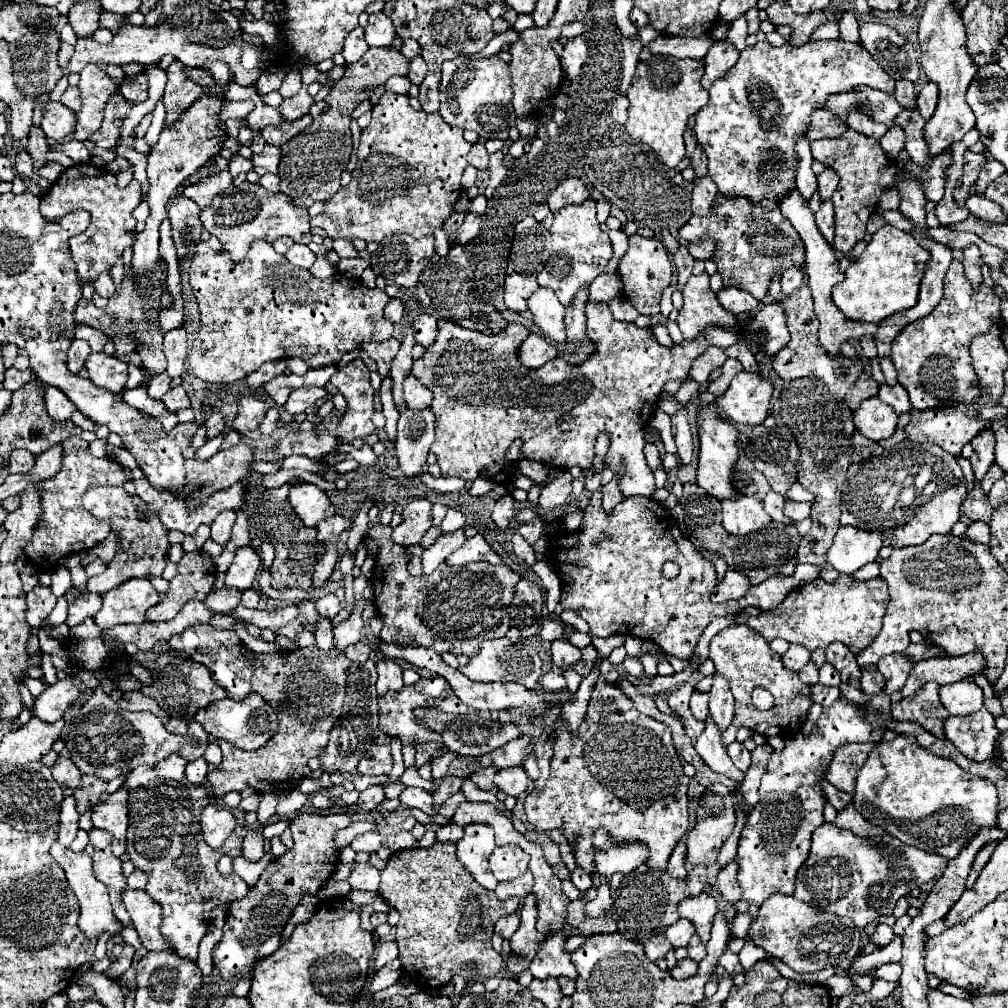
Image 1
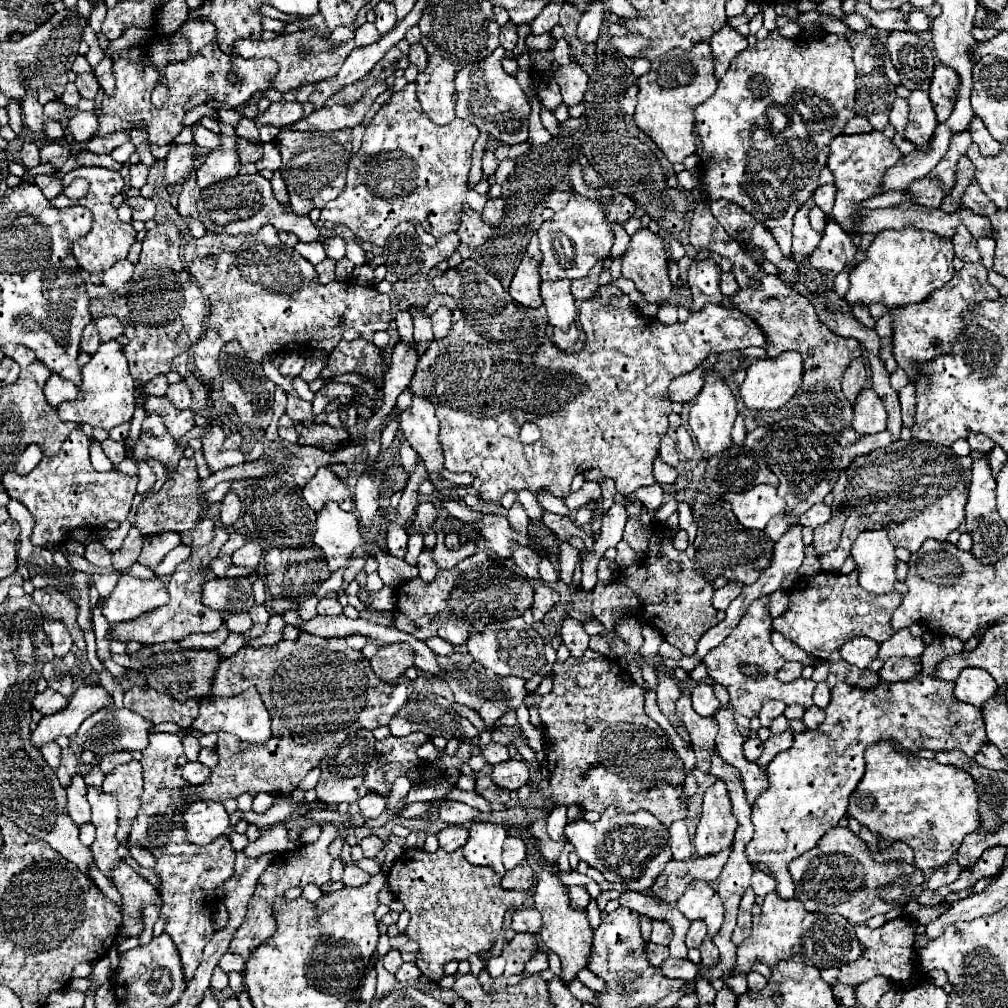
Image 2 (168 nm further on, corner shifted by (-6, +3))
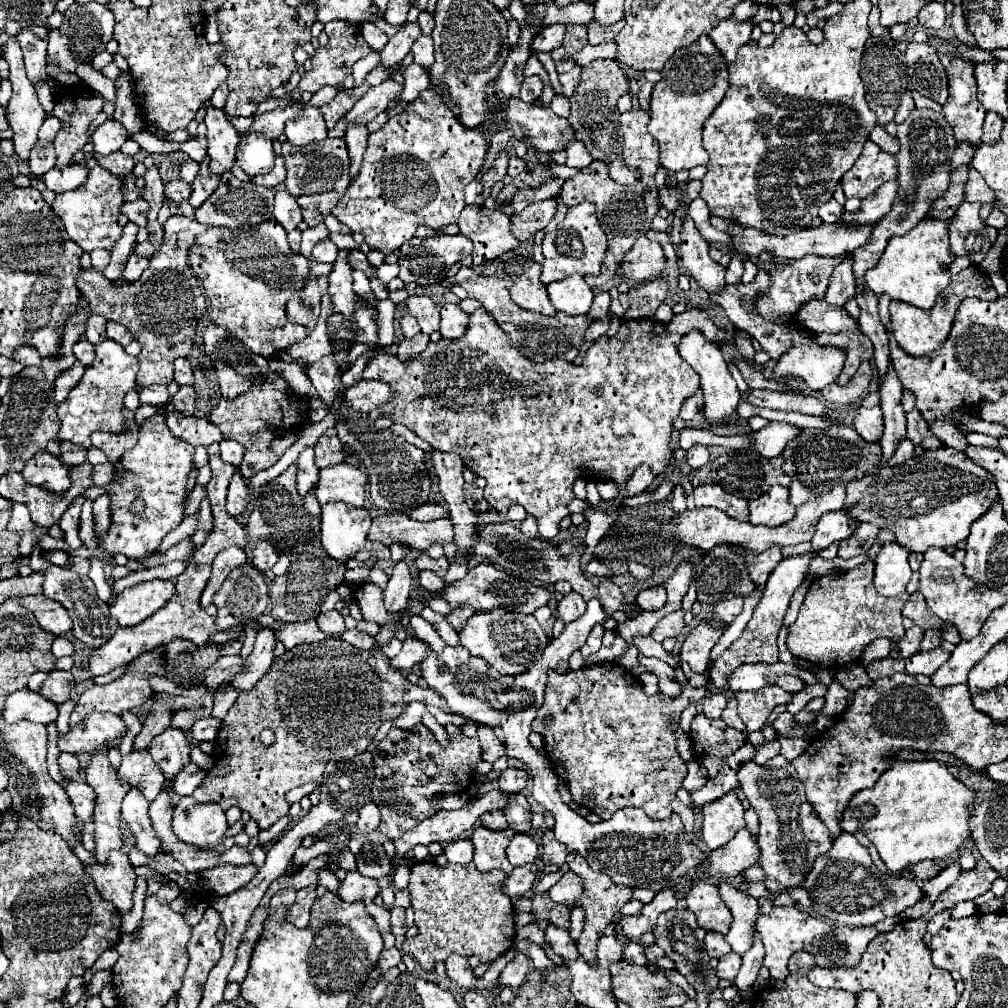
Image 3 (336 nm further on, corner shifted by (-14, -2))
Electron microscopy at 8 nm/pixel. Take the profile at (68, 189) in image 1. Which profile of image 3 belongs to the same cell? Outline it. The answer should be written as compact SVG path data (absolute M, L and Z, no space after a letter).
M93 167L89 179L79 189L65 191L55 197L51 209L63 221L69 239L75 241L83 251L93 251L97 247L111 249L113 243L121 237L123 229L117 223L119 209L123 205L121 185L121 179L115 179L115 175L107 173L103 167Z

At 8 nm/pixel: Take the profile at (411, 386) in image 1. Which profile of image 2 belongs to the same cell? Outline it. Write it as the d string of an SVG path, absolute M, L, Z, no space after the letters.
M413 396L411 406L399 418L399 426L417 456L425 462L429 474L437 478L443 468L443 450L437 440L439 420L435 418L435 406L431 400Z

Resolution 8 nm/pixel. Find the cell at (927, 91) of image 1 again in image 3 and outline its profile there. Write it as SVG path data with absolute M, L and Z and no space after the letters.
M939 53L939 59L941 59L941 63L947 71L947 77L949 77L949 99L943 105L945 119L953 127L957 141L965 141L973 147L979 147L981 145L981 125L983 125L983 119L985 119L985 109L977 101L977 85L975 85L975 77L973 77L973 65L971 65L971 61L961 59L957 55L951 55L951 53Z

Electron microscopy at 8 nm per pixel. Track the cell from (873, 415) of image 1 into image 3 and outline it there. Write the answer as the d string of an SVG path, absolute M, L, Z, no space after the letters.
M869 393L861 401L853 427L865 441L869 441L869 443L879 441L879 437L883 435L883 415L879 409L879 393Z

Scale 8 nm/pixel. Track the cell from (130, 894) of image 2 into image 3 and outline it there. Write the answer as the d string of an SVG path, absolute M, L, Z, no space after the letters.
M111 851L109 859L101 863L83 863L83 871L93 879L97 891L111 901L119 913L127 913L133 905L131 895L135 889L135 873L127 855Z

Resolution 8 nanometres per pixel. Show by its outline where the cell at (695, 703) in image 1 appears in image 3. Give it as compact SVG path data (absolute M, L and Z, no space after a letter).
M713 693L713 695L703 699L703 713L711 719L717 719L717 717L721 717L725 703L727 703L727 697L723 693Z

